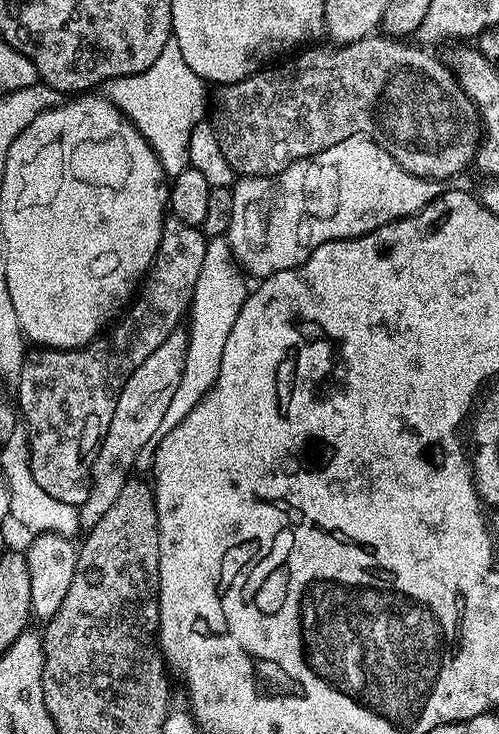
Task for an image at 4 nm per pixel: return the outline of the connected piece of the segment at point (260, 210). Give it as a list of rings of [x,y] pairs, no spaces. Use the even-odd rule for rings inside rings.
[[[367,136],[346,138],[318,154],[294,162],[279,176],[246,176],[237,181],[232,188],[234,218],[230,218],[226,235],[232,259],[249,277],[255,278],[298,267],[326,242],[355,240],[396,220],[414,216],[446,190],[441,181],[407,172],[381,144],[375,144]]]

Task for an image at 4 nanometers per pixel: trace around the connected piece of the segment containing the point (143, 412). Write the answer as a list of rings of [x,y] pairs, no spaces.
[[[183,327],[169,332],[162,346],[158,346],[158,350],[130,374],[122,390],[115,393],[114,418],[110,418],[110,430],[106,430],[106,438],[100,444],[92,467],[92,489],[86,502],[79,505],[81,529],[93,528],[98,518],[114,506],[118,494],[122,494],[122,486],[133,475],[138,454],[151,445],[160,432],[162,418],[166,418],[166,406],[170,406],[170,398],[174,398],[174,390],[178,390],[182,378],[187,349],[188,334]]]

